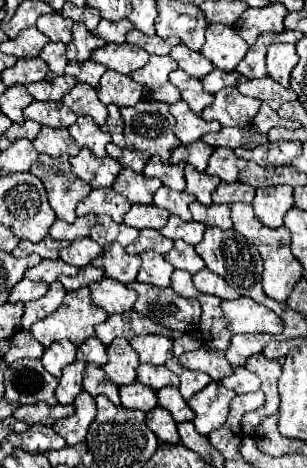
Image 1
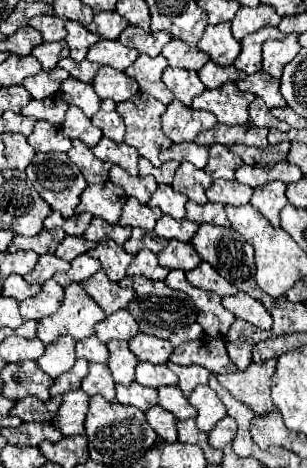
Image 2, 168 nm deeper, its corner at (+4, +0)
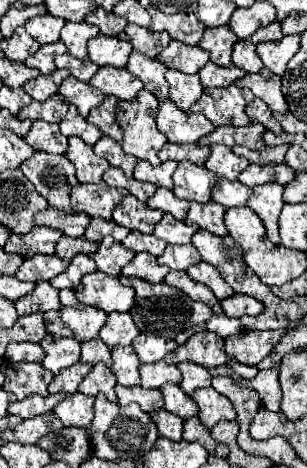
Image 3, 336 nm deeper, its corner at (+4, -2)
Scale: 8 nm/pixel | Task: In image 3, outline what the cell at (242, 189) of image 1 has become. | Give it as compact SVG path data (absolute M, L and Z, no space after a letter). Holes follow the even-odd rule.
M220 178L218 184L214 186L212 192L212 200L226 206L226 208L234 208L234 206L246 206L246 200L250 198L252 188L246 188L244 184L240 184L238 180L230 182L226 178Z

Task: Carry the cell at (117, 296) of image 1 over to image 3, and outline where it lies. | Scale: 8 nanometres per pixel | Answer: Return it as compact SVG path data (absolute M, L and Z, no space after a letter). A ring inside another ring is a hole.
M104 272L86 274L76 288L76 298L82 304L110 312L128 312L134 304L134 290L118 282L118 278L106 276Z

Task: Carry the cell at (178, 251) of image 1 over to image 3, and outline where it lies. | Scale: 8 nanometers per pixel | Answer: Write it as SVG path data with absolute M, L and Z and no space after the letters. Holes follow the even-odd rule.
M188 244L188 246L166 246L162 256L158 258L158 264L166 264L172 270L188 270L190 266L198 264L202 258L198 256L198 250Z

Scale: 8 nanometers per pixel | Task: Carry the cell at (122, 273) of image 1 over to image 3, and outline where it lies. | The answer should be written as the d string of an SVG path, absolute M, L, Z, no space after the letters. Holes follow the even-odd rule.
M106 236L100 242L100 246L98 246L98 252L94 252L90 258L96 262L96 266L98 266L100 272L118 278L122 274L122 268L134 258L134 252L130 252L128 248L124 248L114 238Z

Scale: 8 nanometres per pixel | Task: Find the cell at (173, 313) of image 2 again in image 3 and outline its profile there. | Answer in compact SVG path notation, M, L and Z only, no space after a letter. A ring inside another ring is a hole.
M120 276L120 284L130 286L130 288L136 290L136 300L134 300L134 306L130 308L130 314L134 318L138 330L144 332L144 334L176 338L178 332L188 330L188 328L192 328L196 324L204 324L212 316L212 312L210 312L210 308L206 304L190 300L182 290L172 288L172 286L164 284L164 282L152 284L152 282L140 280L140 278L124 278L124 276Z

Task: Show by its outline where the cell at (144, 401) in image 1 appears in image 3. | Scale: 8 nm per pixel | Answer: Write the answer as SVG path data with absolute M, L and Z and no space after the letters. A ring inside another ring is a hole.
M116 384L114 390L116 390L116 396L118 396L118 404L120 406L126 406L130 402L136 402L144 412L160 410L164 406L162 392L160 390L146 390L142 386L126 388L126 386L120 386L120 384Z

